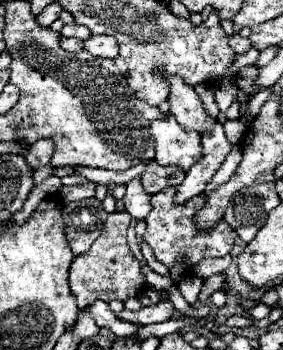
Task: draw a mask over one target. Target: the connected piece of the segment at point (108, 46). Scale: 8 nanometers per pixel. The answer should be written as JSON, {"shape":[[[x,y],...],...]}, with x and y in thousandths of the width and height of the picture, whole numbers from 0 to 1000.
{"shape":[[[325,100],[297,117],[297,146],[311,146],[318,157],[339,163],[389,163],[403,169],[417,157],[417,123],[403,106],[375,106],[375,100]]]}

